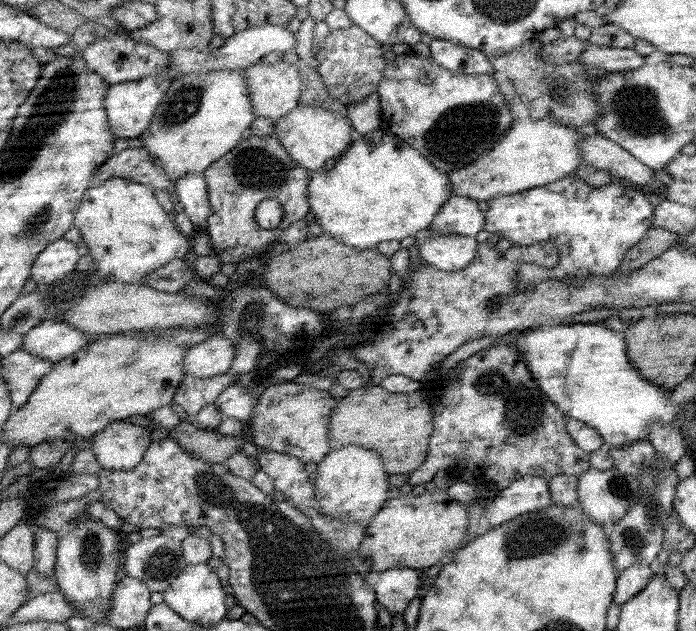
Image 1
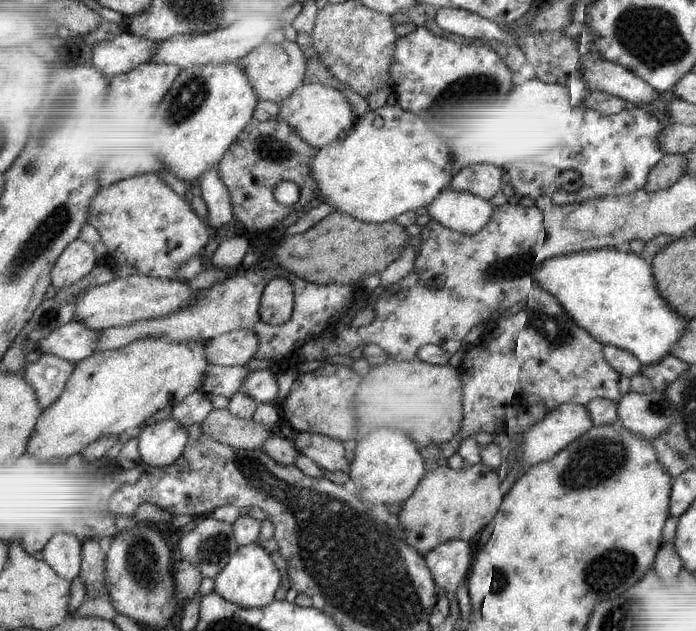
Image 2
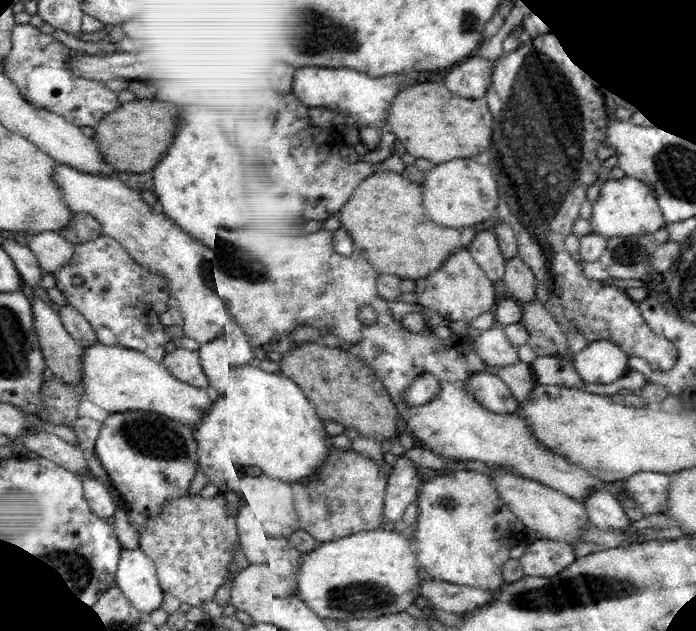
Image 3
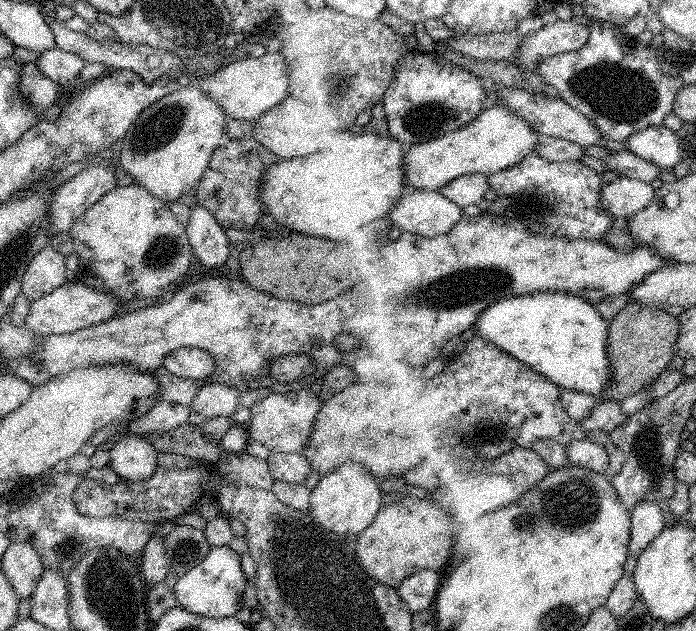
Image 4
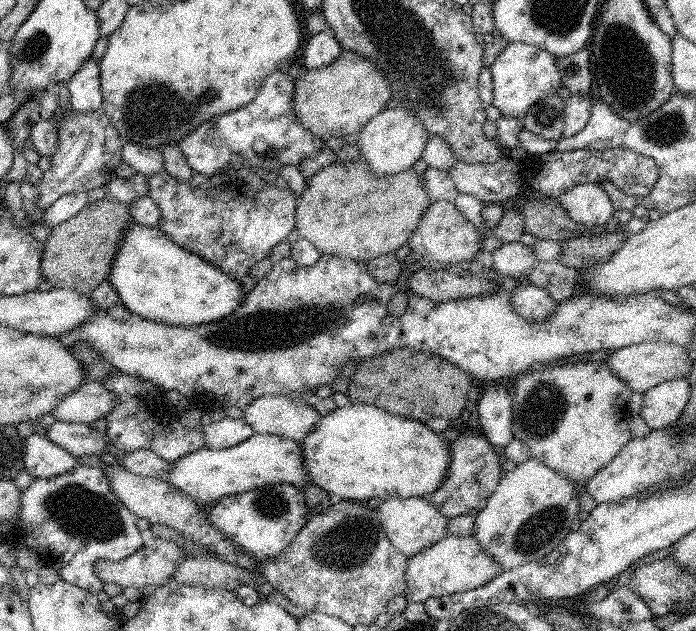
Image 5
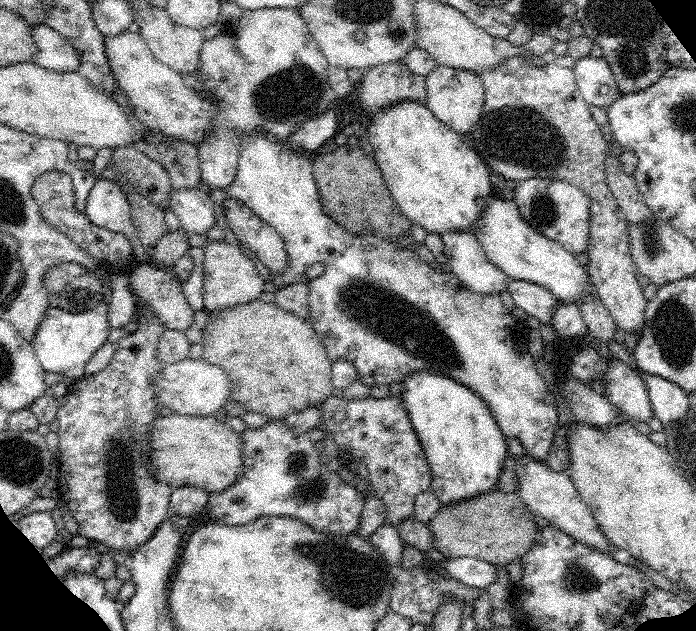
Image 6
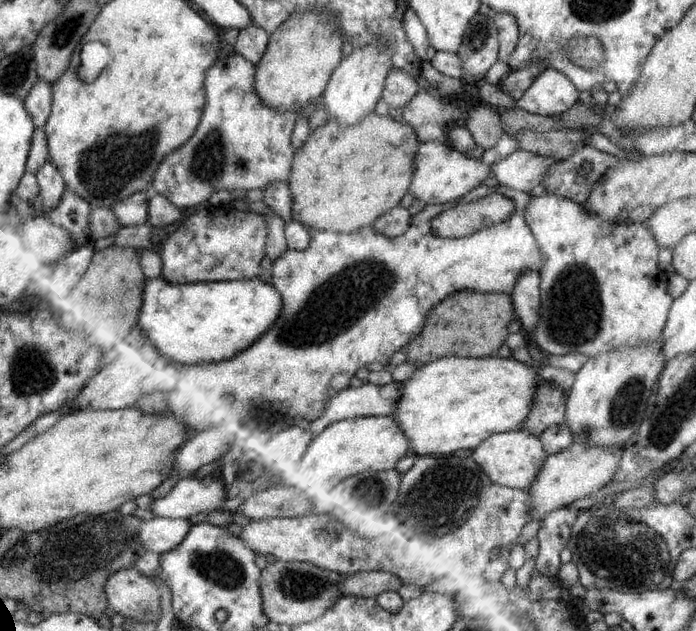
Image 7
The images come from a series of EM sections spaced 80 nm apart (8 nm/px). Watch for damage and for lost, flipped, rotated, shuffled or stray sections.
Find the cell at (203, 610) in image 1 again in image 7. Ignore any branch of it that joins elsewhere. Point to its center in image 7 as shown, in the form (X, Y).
(444, 5)

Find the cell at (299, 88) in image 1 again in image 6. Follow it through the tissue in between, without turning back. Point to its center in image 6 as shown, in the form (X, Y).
(450, 37)

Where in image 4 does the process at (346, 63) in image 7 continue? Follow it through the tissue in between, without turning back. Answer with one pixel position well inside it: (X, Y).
(347, 502)

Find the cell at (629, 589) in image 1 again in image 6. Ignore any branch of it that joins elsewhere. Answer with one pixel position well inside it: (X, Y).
(393, 627)

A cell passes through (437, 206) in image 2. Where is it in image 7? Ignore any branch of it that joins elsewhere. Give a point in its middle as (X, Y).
(368, 400)

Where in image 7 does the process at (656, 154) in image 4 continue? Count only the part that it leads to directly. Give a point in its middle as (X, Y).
(158, 535)

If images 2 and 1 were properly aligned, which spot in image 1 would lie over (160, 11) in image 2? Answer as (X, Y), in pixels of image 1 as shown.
(157, 19)

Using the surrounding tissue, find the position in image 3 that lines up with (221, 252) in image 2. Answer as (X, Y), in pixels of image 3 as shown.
(426, 465)

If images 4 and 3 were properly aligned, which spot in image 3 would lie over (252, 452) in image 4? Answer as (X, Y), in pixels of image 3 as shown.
(505, 289)

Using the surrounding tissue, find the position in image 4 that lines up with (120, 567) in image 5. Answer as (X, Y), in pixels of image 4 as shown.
(562, 40)

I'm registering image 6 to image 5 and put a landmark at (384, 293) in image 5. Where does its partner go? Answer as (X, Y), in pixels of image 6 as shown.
(314, 284)

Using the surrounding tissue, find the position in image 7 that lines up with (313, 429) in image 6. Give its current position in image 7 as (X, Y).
(264, 189)

